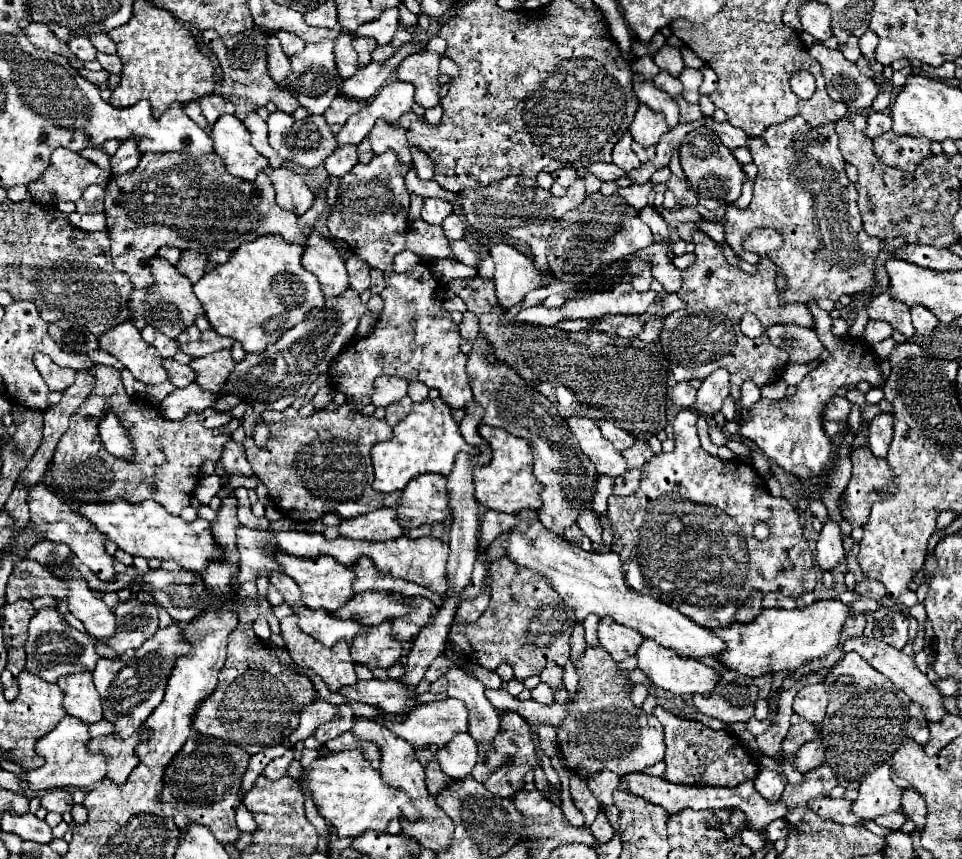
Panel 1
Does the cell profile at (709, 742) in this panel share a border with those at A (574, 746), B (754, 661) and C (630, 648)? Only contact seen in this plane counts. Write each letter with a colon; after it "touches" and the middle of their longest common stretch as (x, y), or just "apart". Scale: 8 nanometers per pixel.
A: touches (662, 733)
B: apart
C: apart

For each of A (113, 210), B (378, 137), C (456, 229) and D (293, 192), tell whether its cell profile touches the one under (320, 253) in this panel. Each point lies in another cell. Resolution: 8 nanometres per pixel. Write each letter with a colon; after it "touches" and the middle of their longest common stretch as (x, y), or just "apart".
A: touches (307, 237)
B: apart
C: apart
D: apart

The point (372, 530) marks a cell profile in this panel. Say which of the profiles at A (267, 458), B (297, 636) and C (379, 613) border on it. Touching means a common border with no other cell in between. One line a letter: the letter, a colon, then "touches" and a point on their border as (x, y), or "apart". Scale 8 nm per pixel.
A: touches (368, 511)
B: apart
C: apart

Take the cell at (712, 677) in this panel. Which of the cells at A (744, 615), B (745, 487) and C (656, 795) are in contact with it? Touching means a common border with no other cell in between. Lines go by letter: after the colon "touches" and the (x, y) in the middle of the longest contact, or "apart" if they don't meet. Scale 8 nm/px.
A: apart
B: apart
C: apart

